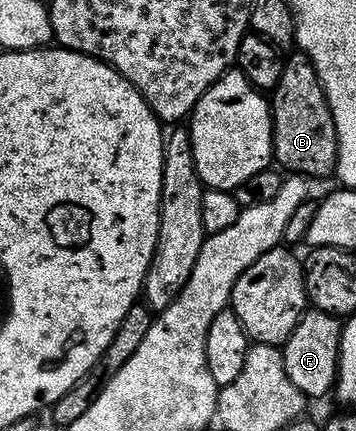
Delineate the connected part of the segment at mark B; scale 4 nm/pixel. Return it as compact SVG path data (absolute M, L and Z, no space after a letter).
M294 53L286 58L283 77L271 92L271 110L274 160L289 173L332 176L337 169L337 130L321 79L307 56Z

